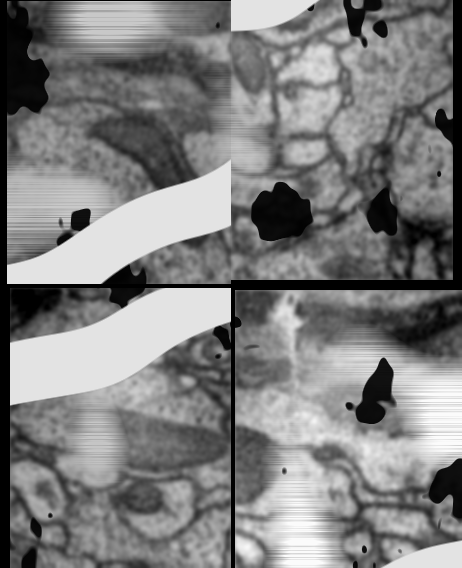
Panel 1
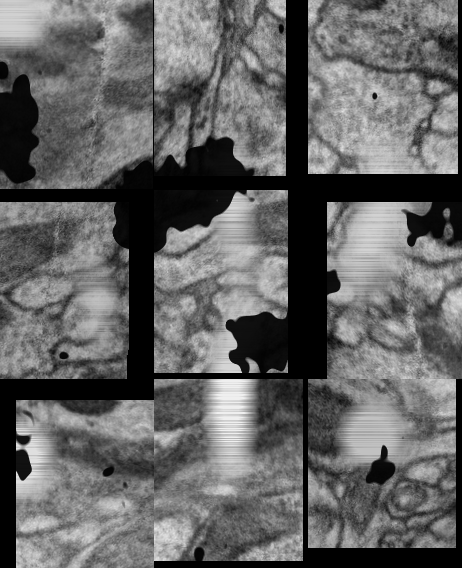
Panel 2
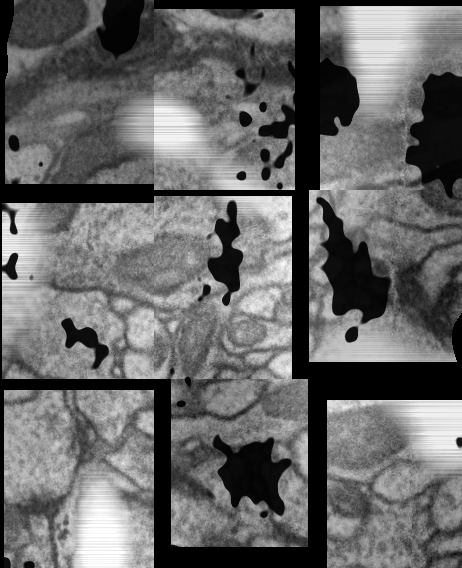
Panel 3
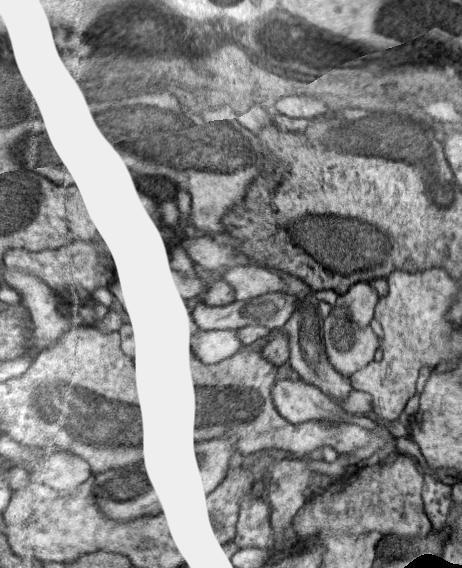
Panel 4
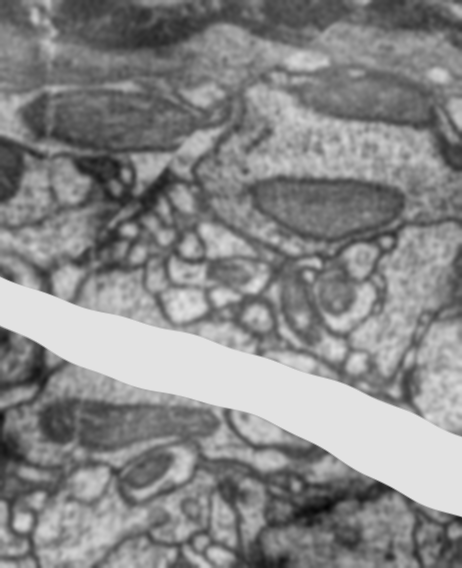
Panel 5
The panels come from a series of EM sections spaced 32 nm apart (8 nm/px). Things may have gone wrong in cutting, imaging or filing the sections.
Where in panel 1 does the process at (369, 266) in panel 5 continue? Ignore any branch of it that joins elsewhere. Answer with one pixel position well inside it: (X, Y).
(318, 66)

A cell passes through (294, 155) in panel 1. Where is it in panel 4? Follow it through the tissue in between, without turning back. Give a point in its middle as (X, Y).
(359, 403)

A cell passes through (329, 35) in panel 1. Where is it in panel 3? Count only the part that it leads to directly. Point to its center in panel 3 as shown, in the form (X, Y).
(120, 305)

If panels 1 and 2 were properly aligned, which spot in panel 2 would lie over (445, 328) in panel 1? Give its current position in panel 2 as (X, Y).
(85, 466)

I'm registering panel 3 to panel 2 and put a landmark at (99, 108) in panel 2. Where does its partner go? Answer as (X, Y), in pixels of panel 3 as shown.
(407, 112)

